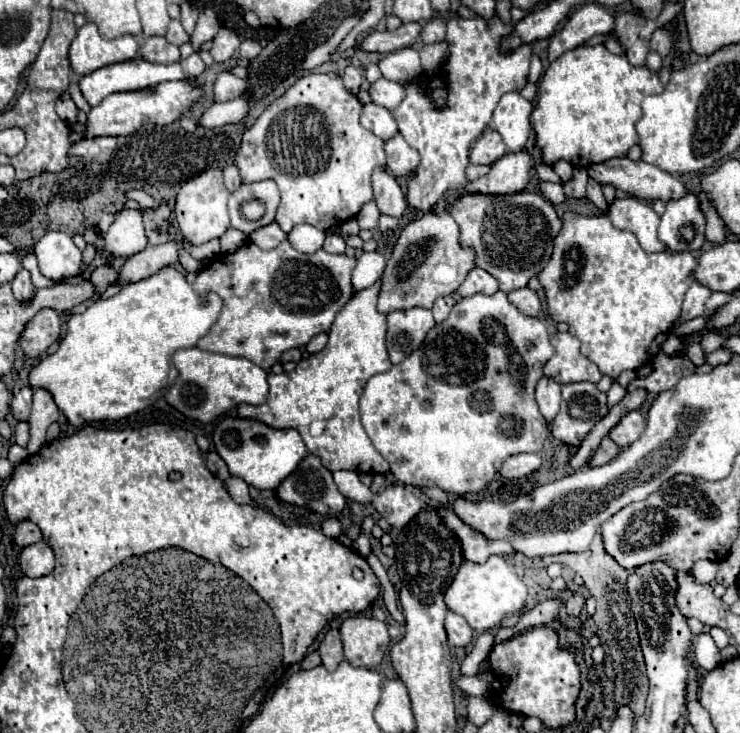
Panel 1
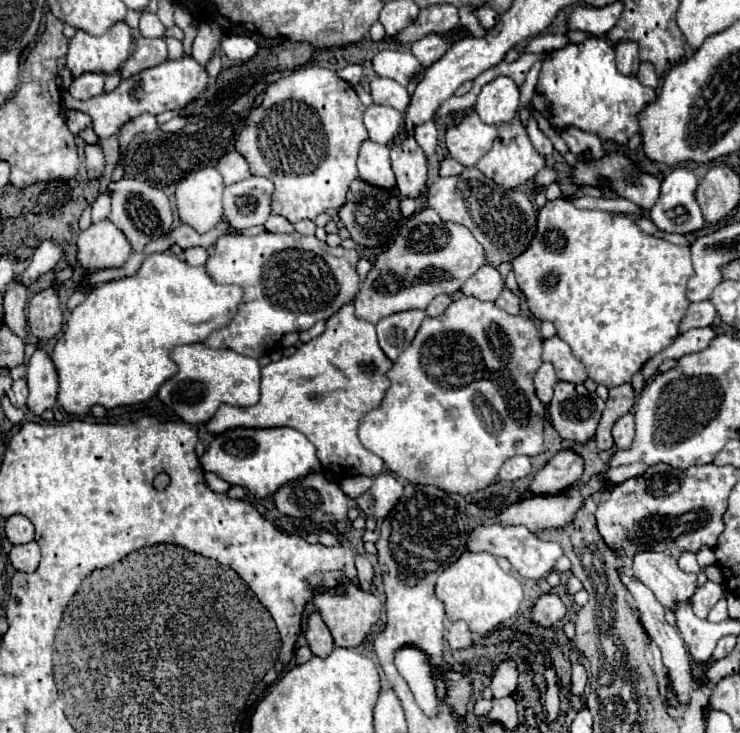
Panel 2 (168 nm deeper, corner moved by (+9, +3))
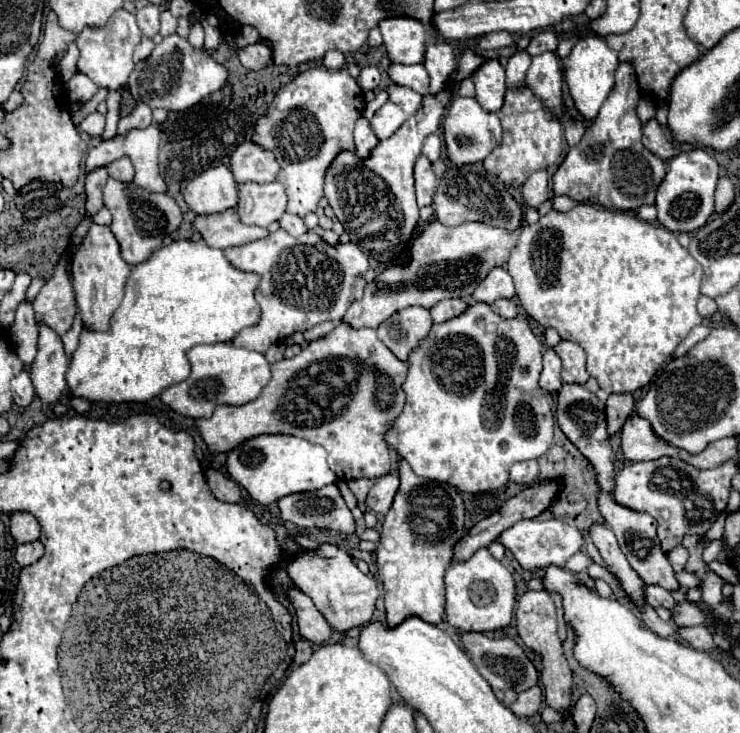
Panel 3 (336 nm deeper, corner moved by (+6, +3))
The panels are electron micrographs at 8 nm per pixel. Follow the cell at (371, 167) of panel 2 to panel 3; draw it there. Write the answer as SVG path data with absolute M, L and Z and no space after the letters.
M360 117L356 121L356 129L354 129L354 141L356 141L356 155L360 159L366 159L370 155L370 151L378 145L378 139L374 135L374 131L370 129L370 123L366 117Z

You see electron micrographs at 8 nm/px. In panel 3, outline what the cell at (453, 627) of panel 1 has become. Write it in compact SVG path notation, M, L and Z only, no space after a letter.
M464 633L462 635L462 645L466 647L470 659L474 661L478 673L490 683L490 687L496 689L514 689L516 693L522 693L530 687L534 687L538 683L538 671L534 669L534 665L530 663L530 659L524 655L522 647L510 639L510 637L502 637L502 639L490 639L484 633Z

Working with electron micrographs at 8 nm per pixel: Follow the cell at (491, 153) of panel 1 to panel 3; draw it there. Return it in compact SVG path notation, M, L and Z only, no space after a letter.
M454 97L450 101L450 107L446 109L444 115L444 141L448 149L448 159L454 165L468 165L468 163L478 163L496 149L502 141L502 127L500 119L496 113L488 113L480 107L480 103L474 97Z

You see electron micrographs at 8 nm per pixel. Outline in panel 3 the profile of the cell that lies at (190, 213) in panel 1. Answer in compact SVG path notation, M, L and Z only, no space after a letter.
M218 165L194 177L184 191L184 199L196 215L220 213L236 207L238 185L232 171L226 165Z

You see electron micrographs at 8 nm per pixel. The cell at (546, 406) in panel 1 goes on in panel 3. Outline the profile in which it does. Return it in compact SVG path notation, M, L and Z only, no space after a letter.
M546 349L544 353L544 369L540 375L540 387L554 393L562 387L562 379L560 379L560 357L556 355L554 349Z

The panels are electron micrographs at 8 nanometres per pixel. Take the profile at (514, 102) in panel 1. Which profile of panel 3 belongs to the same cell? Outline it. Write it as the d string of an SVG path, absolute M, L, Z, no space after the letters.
M498 59L484 61L472 73L472 81L476 87L476 101L482 105L482 109L498 111L504 103L504 91L506 91L506 75Z

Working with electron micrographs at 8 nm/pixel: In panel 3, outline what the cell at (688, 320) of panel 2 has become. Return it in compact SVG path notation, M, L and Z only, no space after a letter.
M702 295L700 301L698 301L698 313L700 313L702 317L710 317L714 311L716 311L716 303L714 303L714 299Z

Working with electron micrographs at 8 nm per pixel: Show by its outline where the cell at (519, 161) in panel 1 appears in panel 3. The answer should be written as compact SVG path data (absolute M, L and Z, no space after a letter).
M528 85L520 89L506 89L498 117L502 121L504 137L502 143L484 159L484 169L496 175L504 185L520 187L534 171L546 169L562 155L564 125L550 109L544 107L540 97L536 97Z

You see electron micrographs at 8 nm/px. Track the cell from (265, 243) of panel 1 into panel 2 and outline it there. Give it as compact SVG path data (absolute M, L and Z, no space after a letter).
M271 215L267 219L267 223L265 223L265 229L269 233L293 233L295 231L293 225L285 217L281 217L281 215Z

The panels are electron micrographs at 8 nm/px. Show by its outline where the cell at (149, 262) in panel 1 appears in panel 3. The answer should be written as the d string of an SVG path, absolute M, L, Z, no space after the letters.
M226 209L214 215L198 215L194 221L194 229L208 241L210 247L218 249L246 245L268 235L268 229L264 227L244 225L236 209Z

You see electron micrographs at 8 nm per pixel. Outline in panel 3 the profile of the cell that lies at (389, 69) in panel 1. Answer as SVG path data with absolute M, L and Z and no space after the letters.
M422 63L420 65L390 65L388 75L394 83L410 87L420 95L430 93L430 77Z

